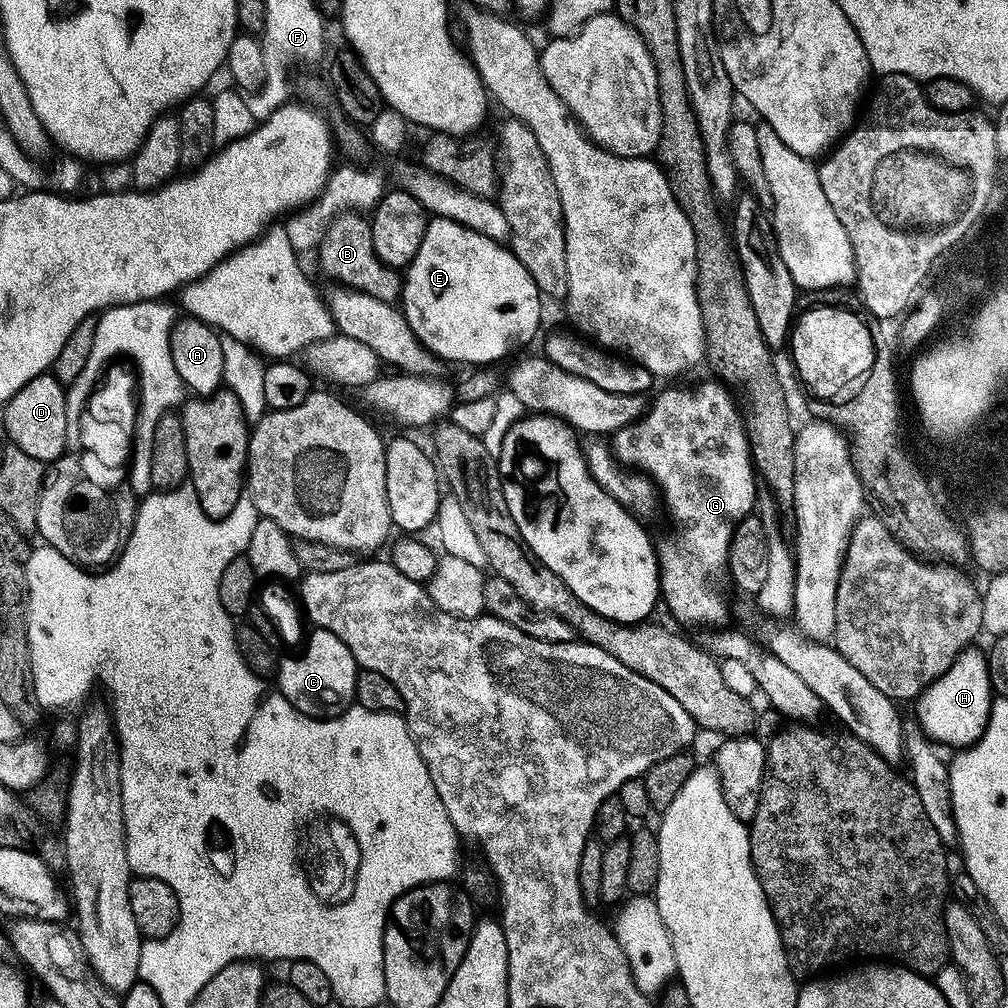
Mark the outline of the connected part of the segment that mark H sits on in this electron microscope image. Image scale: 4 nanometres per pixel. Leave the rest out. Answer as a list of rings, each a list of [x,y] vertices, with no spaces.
[[[969,646],[958,654],[956,661],[935,680],[915,701],[918,727],[937,745],[949,744],[952,750],[963,750],[976,743],[986,730],[992,712],[994,693],[988,658],[976,646]]]

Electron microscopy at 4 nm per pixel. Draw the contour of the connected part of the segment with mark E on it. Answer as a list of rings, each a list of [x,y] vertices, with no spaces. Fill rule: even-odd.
[[[432,218],[428,221],[428,228],[422,238],[422,246],[418,246],[418,254],[412,259],[412,263],[406,269],[406,275],[402,280],[402,311],[410,330],[420,340],[421,344],[434,356],[439,356],[441,361],[457,360],[458,363],[476,364],[472,366],[488,366],[491,360],[500,360],[511,348],[516,348],[519,344],[528,344],[536,336],[536,331],[540,328],[540,288],[537,277],[528,271],[525,261],[519,260],[511,250],[511,247],[503,243],[486,238],[478,234],[472,228],[467,228],[465,224],[459,224],[453,220],[442,220]]]

